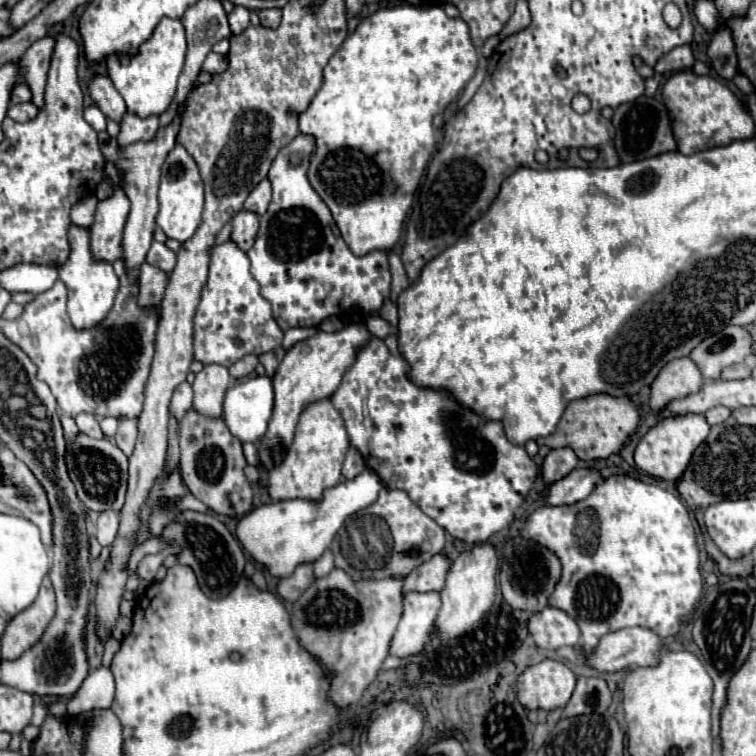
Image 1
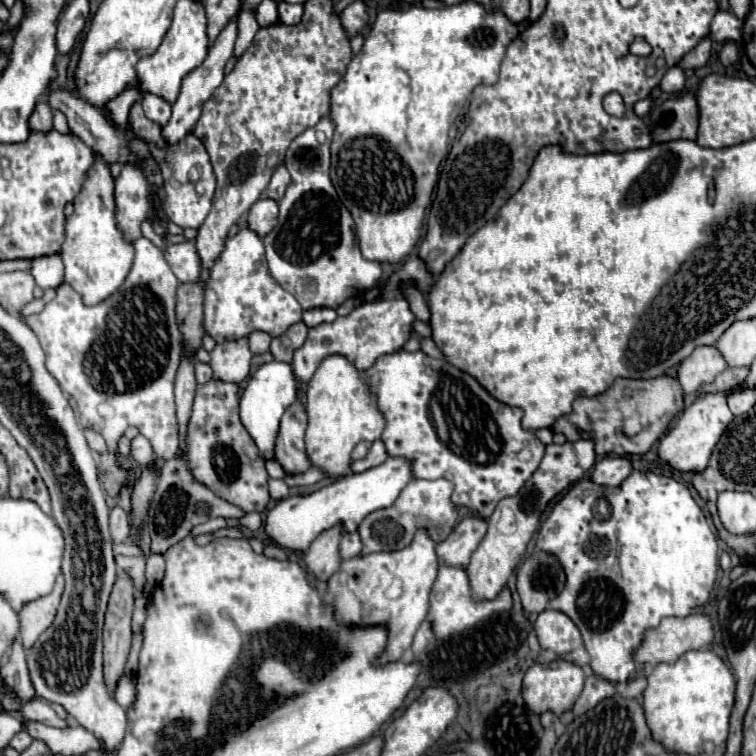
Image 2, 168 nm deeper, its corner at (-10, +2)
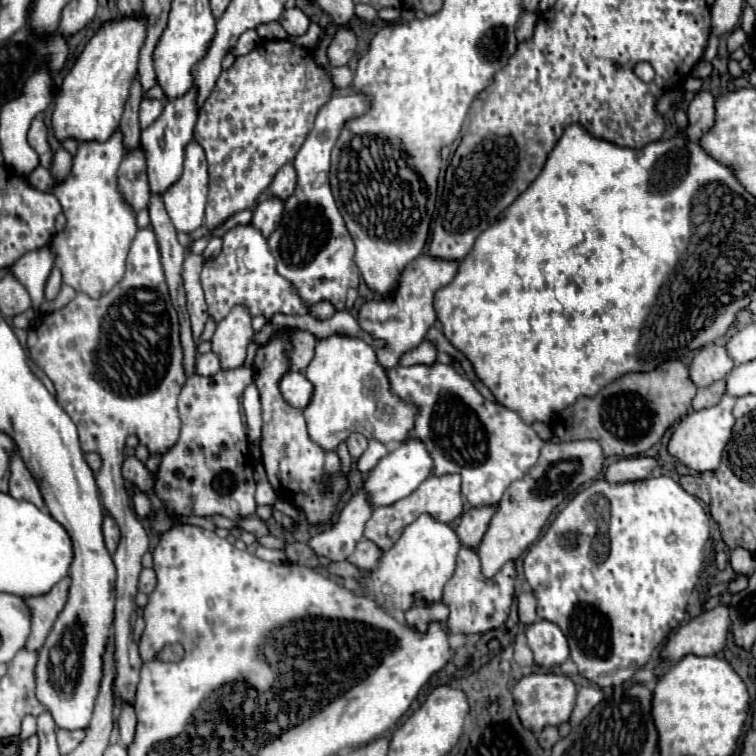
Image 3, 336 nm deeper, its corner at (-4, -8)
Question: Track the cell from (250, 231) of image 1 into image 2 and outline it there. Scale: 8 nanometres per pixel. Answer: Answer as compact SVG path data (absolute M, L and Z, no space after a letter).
M260 198L248 212L248 228L254 230L258 236L266 236L278 220L278 202Z

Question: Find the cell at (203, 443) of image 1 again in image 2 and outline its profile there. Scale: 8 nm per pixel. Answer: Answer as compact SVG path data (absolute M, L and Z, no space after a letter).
M208 380L208 384L196 386L194 408L188 422L184 460L188 460L188 470L194 480L200 480L222 500L240 506L244 512L262 512L268 502L268 474L264 468L264 458L258 452L252 436L240 422L238 416L240 386L224 384L222 380Z

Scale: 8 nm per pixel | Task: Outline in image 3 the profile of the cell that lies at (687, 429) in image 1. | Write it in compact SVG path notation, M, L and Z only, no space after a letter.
M726 394L716 406L696 410L696 412L690 412L688 416L684 416L680 420L680 424L676 426L670 442L668 442L668 454L674 456L684 466L688 466L690 470L696 470L696 472L716 470L718 462L720 462L720 456L724 452L724 446L726 446L726 442L730 440L730 434L732 434L732 426L734 426L732 406L734 406L734 400L736 400L734 396Z

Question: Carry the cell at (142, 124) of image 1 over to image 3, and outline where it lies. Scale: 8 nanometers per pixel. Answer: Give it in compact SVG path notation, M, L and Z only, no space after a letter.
M144 98L142 104L140 104L140 126L146 128L150 126L164 110L164 104L160 100L154 100L154 98Z

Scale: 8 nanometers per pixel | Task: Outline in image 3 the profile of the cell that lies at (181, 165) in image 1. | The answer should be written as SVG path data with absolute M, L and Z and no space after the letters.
M190 140L184 152L184 170L182 176L166 190L164 194L164 206L166 212L176 228L176 232L192 232L198 226L204 224L204 208L206 208L206 200L208 200L208 164L206 164L206 156L204 150L198 142Z

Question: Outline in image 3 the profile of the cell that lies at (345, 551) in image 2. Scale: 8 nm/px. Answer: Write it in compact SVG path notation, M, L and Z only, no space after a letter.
M360 540L354 548L354 552L348 556L348 562L358 566L360 570L372 570L380 558L380 550L370 540Z

